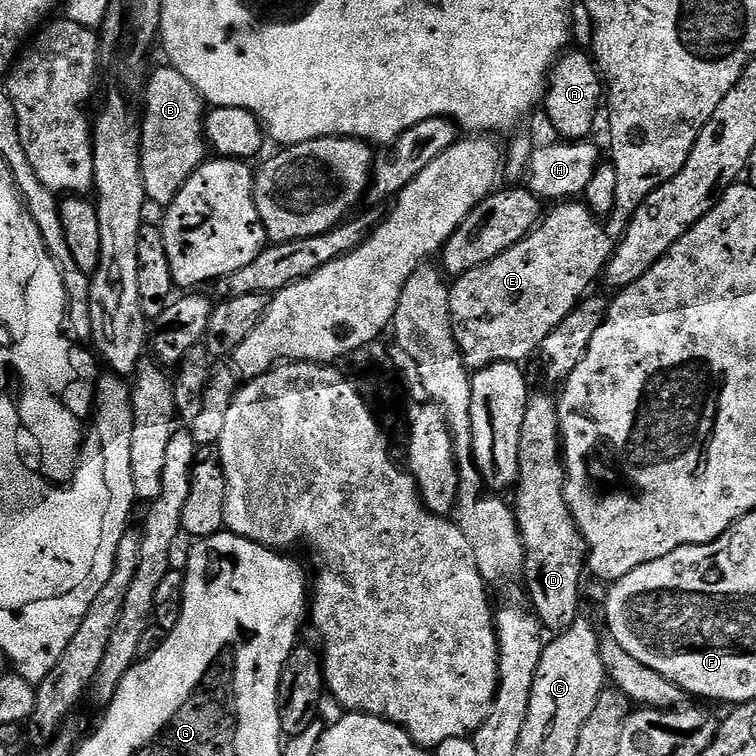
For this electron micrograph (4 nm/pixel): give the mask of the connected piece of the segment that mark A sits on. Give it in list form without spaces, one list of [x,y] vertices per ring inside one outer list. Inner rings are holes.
[[[587,51],[563,53],[562,59],[553,67],[548,82],[542,112],[548,115],[548,124],[557,132],[561,141],[587,141],[596,128],[596,115],[601,115],[602,101],[606,88],[602,83],[601,73],[596,67],[595,59]]]

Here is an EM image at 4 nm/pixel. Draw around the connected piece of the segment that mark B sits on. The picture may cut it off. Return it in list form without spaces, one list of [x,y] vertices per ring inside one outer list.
[[[163,66],[151,73],[147,77],[146,87],[143,89],[144,92],[144,116],[142,112],[142,125],[140,127],[140,161],[142,162],[142,182],[144,183],[144,189],[148,195],[148,200],[151,203],[161,204],[161,206],[167,206],[174,202],[174,198],[178,194],[178,190],[182,190],[182,186],[190,178],[190,174],[194,174],[200,165],[204,163],[206,157],[209,155],[210,149],[206,143],[206,137],[204,135],[204,117],[206,115],[206,102],[200,97],[200,91],[191,84],[186,78],[182,78],[182,74],[177,68],[171,66]]]

